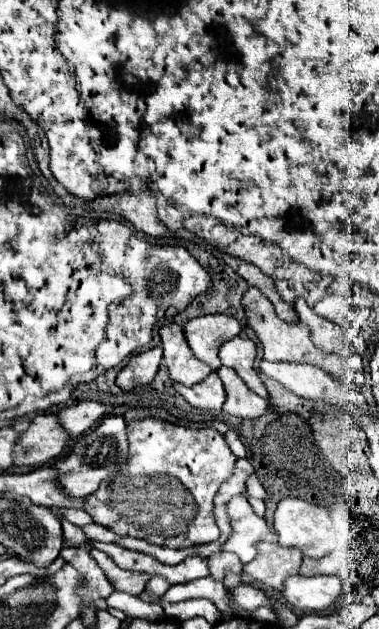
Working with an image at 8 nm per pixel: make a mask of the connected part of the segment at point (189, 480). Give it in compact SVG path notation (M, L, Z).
M142 417L128 423L128 453L128 461L120 465L118 473L102 483L98 493L84 499L84 511L94 523L112 529L116 535L132 535L172 549L212 543L220 537L212 501L218 487L232 475L236 463L236 455L230 451L222 433L212 427L188 429L158 417Z

